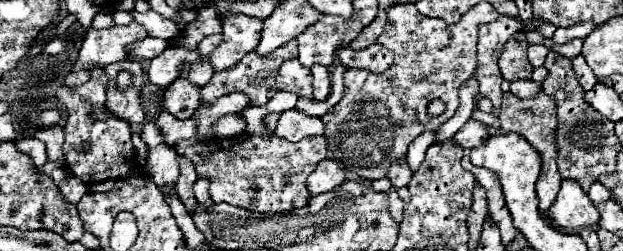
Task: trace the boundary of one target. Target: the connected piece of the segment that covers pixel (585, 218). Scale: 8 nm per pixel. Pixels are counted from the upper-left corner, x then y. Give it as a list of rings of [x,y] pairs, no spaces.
[[[563,180],[559,194],[549,208],[549,218],[559,228],[575,230],[583,226],[595,226],[599,222],[599,212],[577,182]]]

